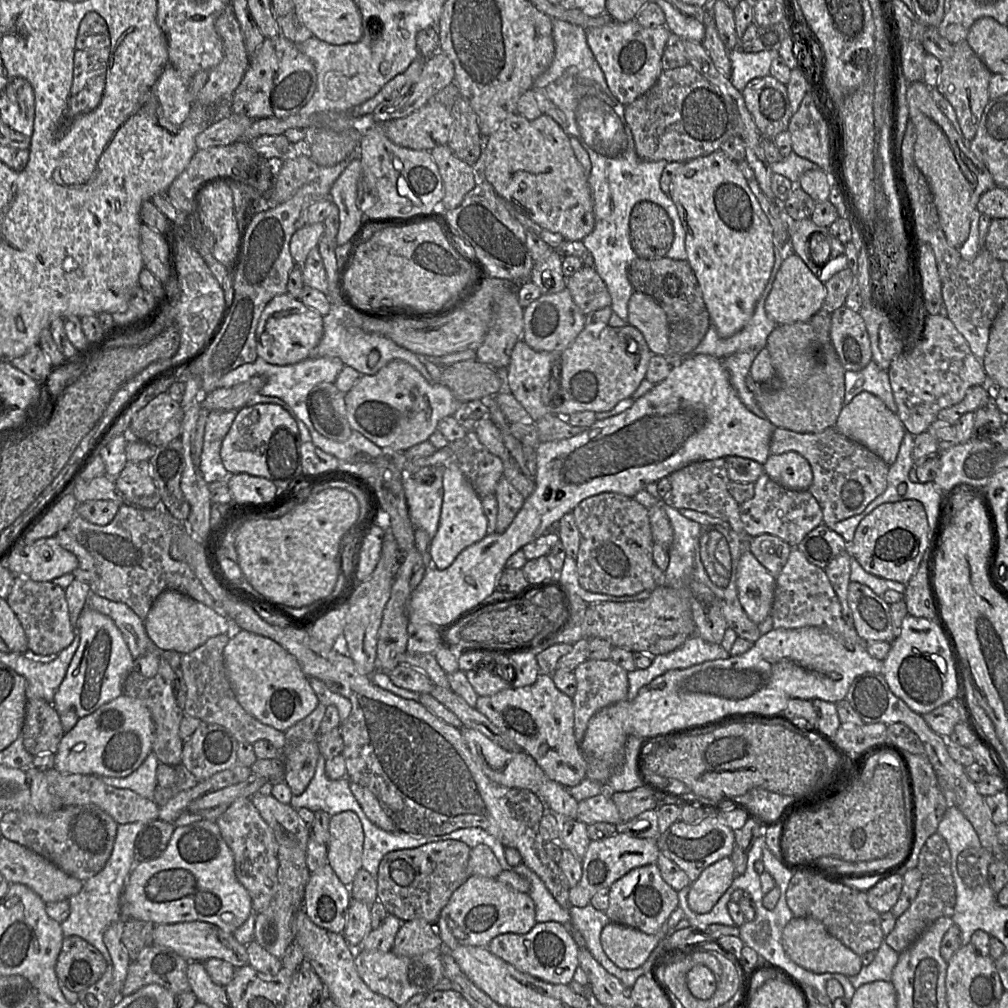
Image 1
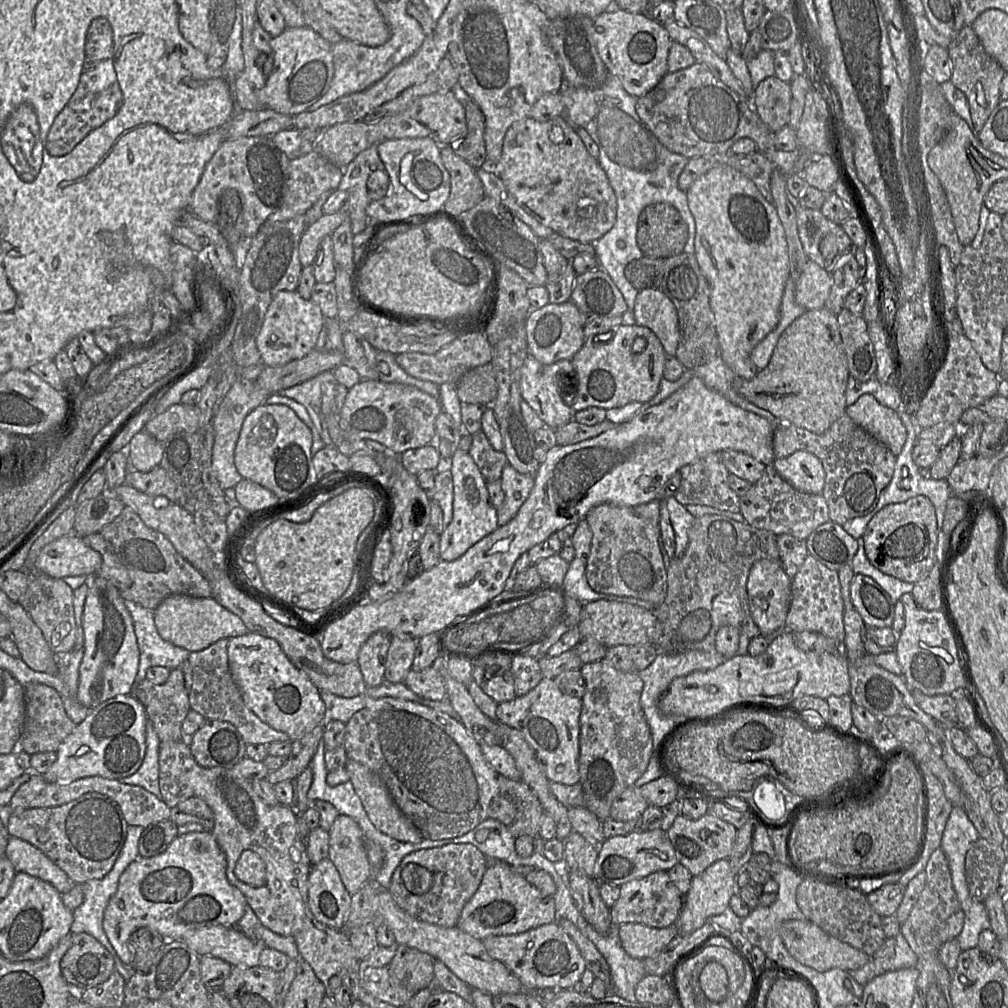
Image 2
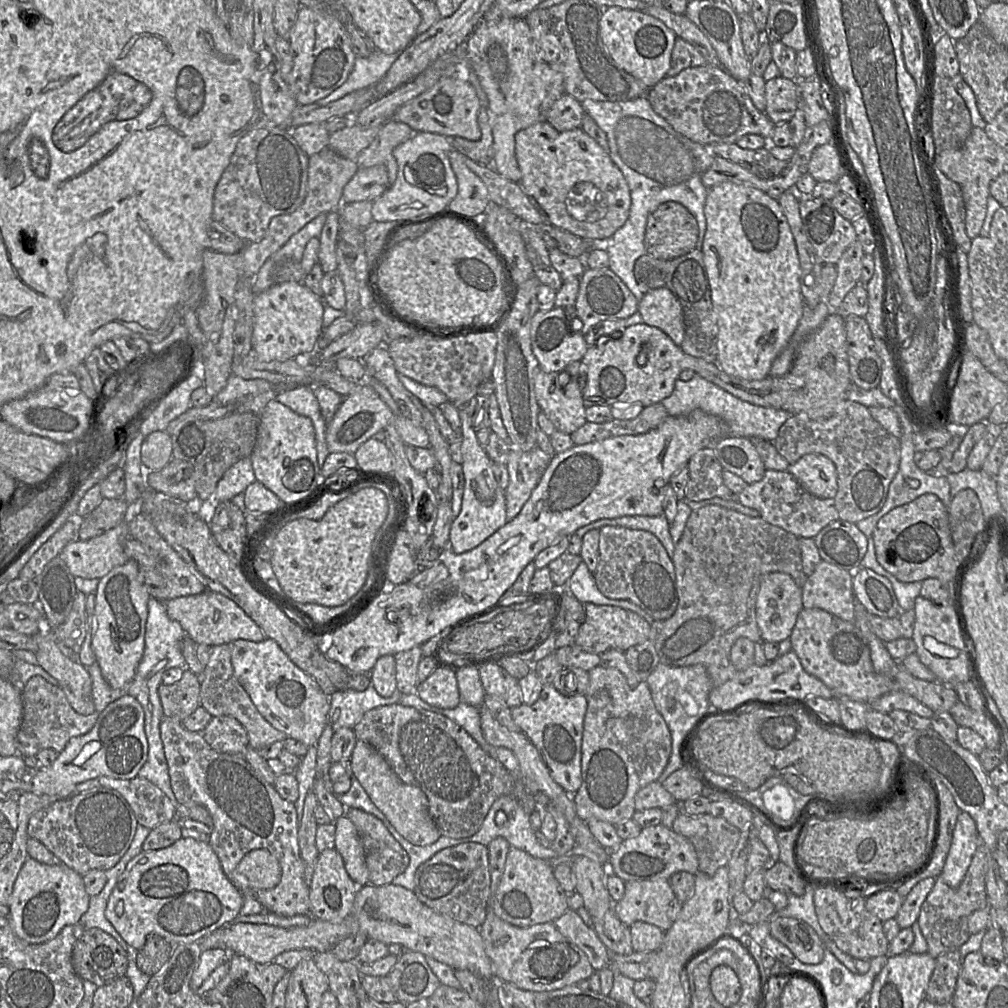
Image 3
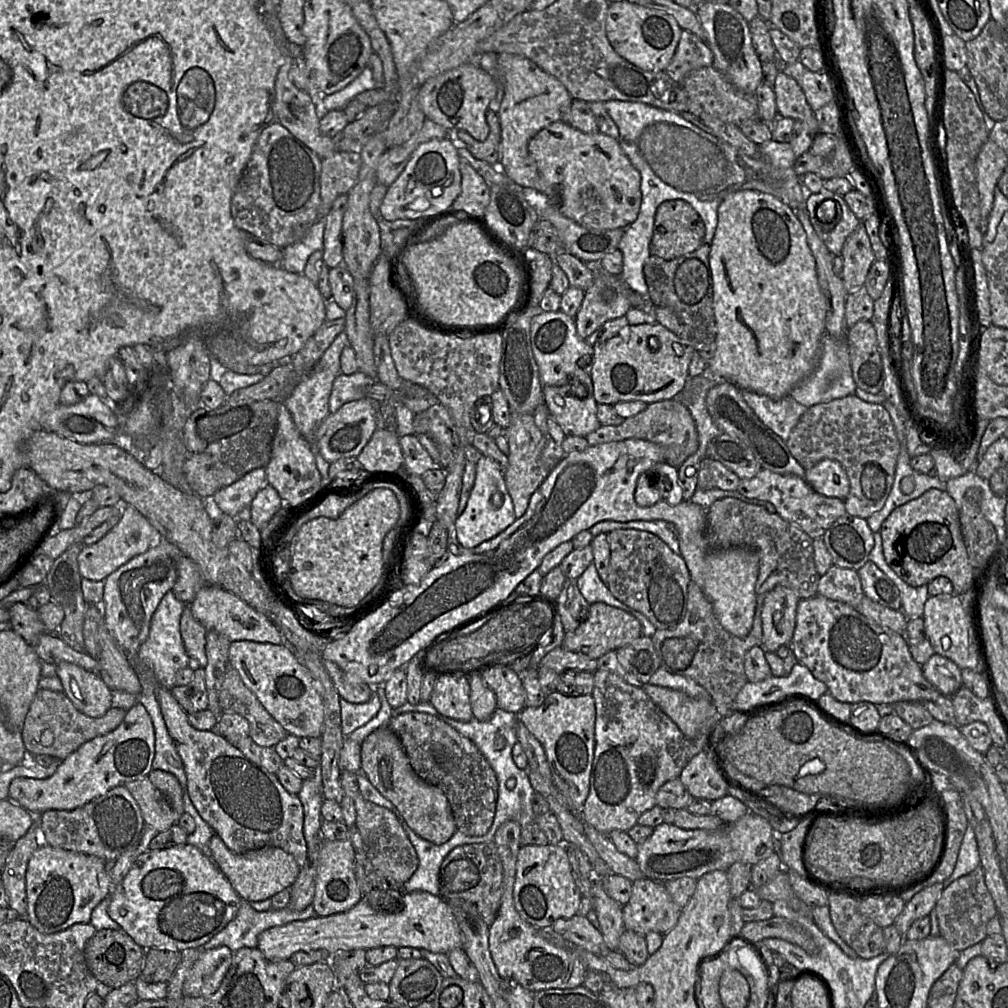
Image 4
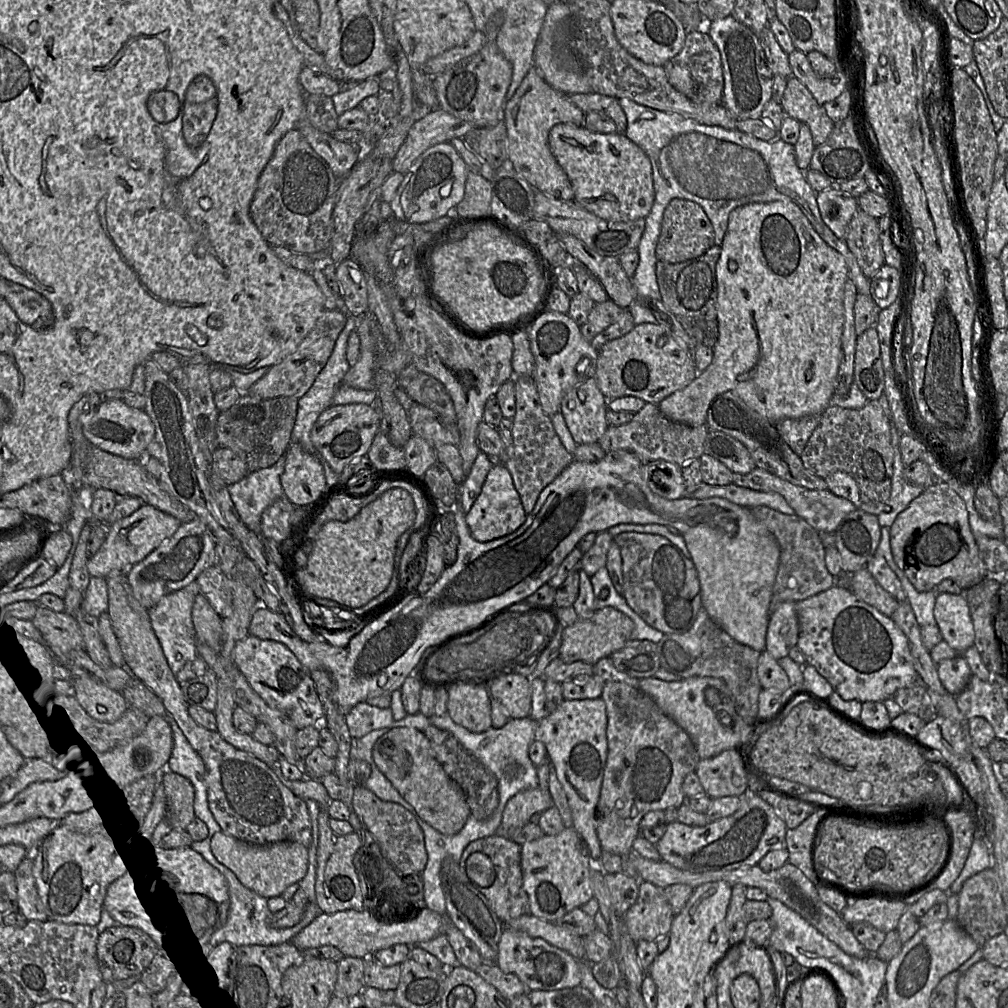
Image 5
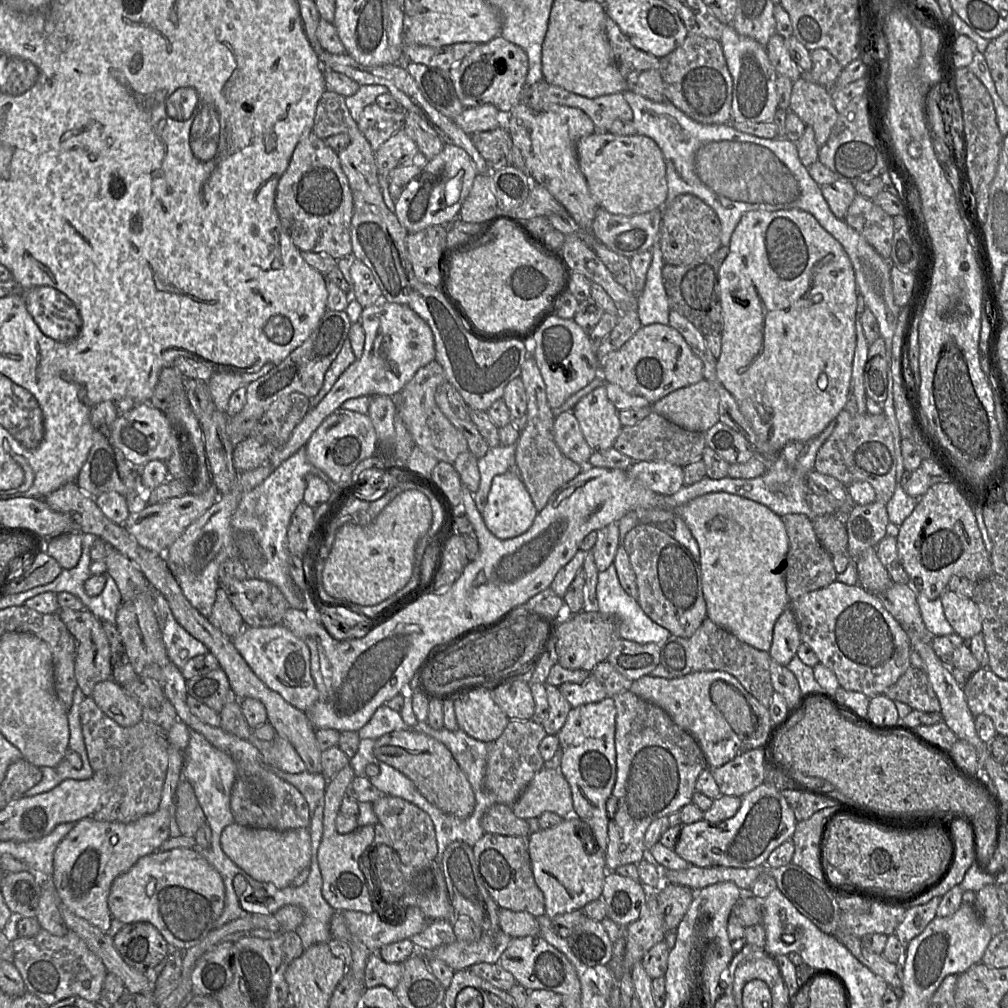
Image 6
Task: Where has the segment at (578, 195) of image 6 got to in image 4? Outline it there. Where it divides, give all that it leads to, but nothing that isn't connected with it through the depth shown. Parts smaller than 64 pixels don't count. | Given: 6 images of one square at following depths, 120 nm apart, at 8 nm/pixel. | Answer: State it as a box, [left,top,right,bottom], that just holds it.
[497,54,573,200]

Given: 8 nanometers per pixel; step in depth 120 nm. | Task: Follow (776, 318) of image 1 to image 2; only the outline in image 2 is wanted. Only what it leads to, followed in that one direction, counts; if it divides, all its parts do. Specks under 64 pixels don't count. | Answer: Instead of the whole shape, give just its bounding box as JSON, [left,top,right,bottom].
[795,260,832,310]

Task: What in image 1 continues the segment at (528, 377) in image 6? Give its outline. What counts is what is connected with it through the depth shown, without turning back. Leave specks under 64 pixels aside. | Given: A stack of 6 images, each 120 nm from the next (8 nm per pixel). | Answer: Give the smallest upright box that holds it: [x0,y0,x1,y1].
[494,477,526,534]

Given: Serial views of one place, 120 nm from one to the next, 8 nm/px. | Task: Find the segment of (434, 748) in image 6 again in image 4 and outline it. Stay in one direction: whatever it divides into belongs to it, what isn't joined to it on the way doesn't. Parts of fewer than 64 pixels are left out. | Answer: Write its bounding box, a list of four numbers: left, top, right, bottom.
[360,727,457,844]

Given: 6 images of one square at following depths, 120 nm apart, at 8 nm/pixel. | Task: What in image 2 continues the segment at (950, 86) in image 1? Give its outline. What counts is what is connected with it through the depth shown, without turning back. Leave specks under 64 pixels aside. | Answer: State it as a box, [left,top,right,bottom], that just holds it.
[947,25,1006,132]

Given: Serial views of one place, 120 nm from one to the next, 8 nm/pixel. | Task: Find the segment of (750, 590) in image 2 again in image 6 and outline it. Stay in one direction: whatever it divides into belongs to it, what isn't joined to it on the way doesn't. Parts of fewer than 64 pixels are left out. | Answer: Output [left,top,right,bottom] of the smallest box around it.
[769,607,801,667]

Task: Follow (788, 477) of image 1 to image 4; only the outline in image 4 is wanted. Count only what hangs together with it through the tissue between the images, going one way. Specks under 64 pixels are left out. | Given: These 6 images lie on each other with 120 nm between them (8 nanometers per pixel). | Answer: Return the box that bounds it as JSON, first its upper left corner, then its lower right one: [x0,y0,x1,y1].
[804,459,850,500]

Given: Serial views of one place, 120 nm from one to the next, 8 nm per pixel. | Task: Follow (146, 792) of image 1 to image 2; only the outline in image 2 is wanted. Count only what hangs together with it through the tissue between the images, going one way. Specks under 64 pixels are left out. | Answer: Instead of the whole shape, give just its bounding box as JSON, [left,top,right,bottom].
[117,718,161,799]

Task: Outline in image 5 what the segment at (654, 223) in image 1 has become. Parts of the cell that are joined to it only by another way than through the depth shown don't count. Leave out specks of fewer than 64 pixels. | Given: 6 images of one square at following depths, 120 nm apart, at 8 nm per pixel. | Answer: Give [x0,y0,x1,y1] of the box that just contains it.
[656,199,714,264]

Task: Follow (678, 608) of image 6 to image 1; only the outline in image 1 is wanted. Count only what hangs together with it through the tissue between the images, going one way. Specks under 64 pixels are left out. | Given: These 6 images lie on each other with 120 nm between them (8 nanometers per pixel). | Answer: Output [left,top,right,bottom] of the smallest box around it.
[572,492,664,595]

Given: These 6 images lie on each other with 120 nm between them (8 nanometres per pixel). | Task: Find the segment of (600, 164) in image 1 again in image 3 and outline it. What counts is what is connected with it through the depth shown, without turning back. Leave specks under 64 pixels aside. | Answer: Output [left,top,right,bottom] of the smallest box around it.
[580,97,716,301]

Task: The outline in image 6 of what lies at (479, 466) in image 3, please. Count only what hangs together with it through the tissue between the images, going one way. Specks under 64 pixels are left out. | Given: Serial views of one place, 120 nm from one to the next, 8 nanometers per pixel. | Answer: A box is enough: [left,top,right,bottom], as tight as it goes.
[481,471,537,540]

